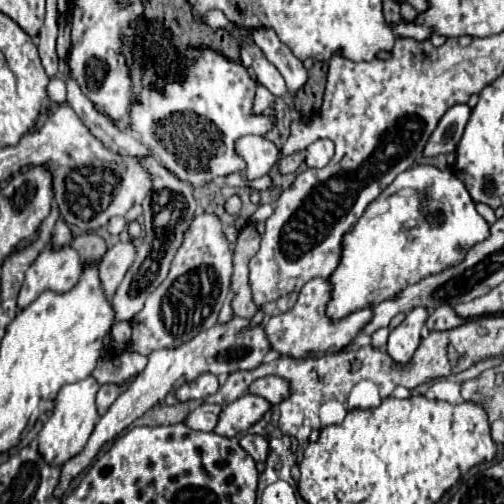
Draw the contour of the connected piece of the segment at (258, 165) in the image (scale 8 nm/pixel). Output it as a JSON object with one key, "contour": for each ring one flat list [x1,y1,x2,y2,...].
{"contour":[[242,136,236,142,236,154,246,162,242,174,244,180,256,180,266,176,278,162,278,148,264,136]]}

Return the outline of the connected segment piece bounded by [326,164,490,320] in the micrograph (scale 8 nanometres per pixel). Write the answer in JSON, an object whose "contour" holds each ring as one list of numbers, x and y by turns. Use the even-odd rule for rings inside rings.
{"contour":[[430,164,414,166,384,190,384,198,390,202,384,214,374,218,362,216,354,230,344,236,340,264,330,276,334,290,326,314,332,320,340,320,370,302,378,304,394,298,404,286,456,266,474,244,490,234,464,182,452,170,438,170]]}

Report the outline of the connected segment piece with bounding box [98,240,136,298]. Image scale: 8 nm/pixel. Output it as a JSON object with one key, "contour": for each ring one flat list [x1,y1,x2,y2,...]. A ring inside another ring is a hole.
{"contour":[[130,240,130,242,118,242,116,246,112,246,100,260,98,264,100,280,108,298,114,296,116,288,120,286,120,280,132,266,134,258,136,258,136,244]]}

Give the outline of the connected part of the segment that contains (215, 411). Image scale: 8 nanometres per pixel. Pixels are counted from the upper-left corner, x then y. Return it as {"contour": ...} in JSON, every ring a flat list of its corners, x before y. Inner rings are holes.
{"contour":[[200,404,198,408,194,408,188,418,184,420,184,424,192,430,202,430,202,432,210,432,214,430,216,426,216,420,218,420,218,414,220,414,222,406,218,404]]}

